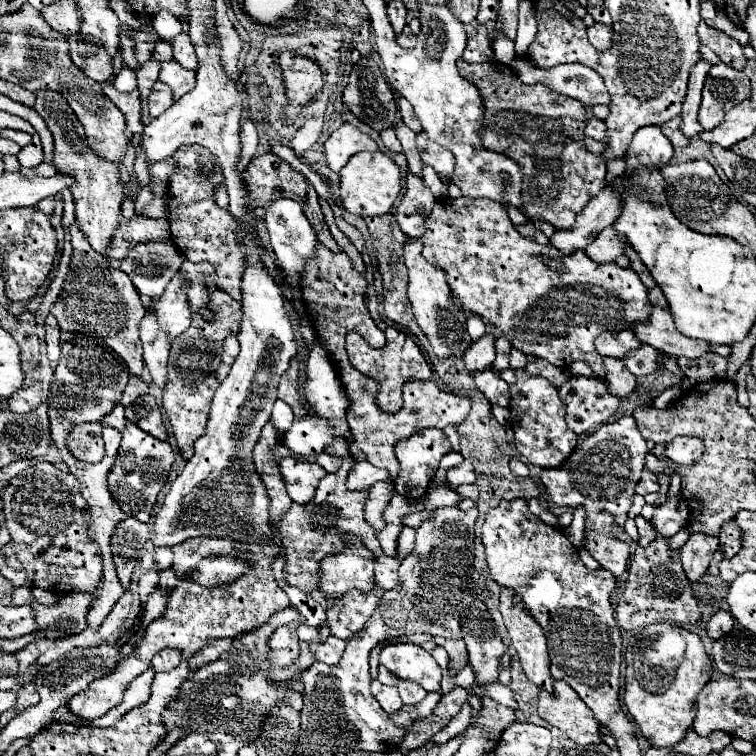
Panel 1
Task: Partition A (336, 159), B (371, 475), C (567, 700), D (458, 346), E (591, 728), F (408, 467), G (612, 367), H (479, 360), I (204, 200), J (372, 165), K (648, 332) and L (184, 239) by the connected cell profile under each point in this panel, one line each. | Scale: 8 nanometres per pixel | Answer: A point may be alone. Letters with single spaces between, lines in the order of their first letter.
A
B
C E
D
F
G
H
I L
J
K

